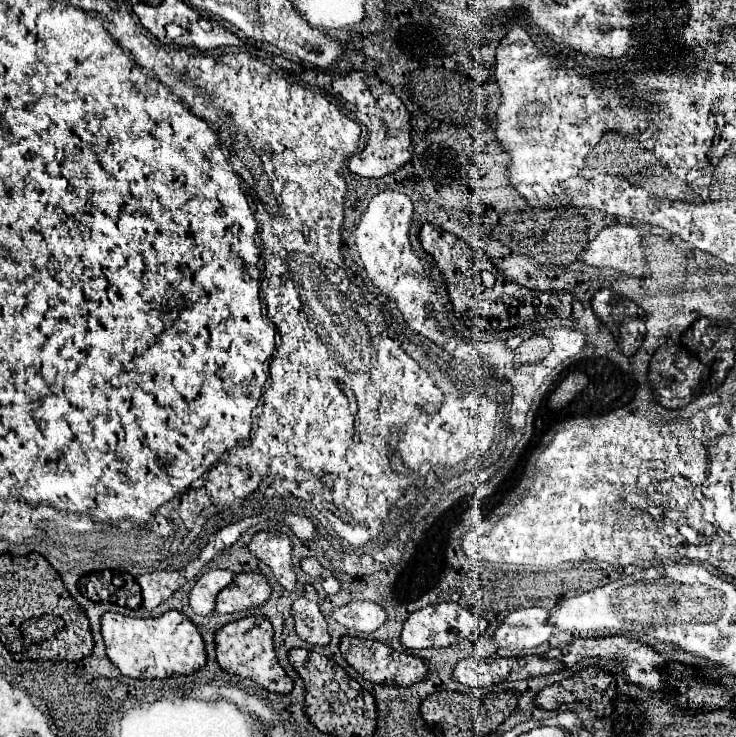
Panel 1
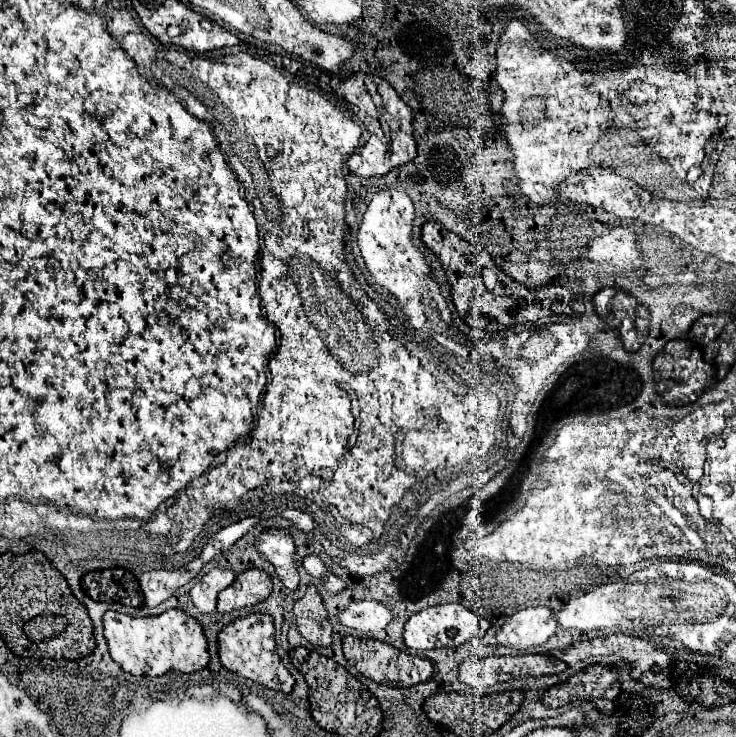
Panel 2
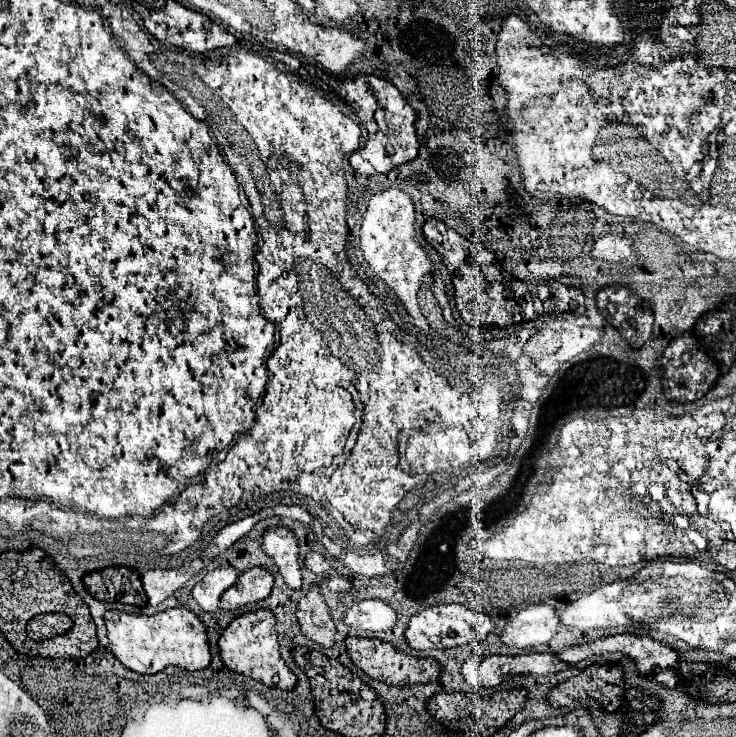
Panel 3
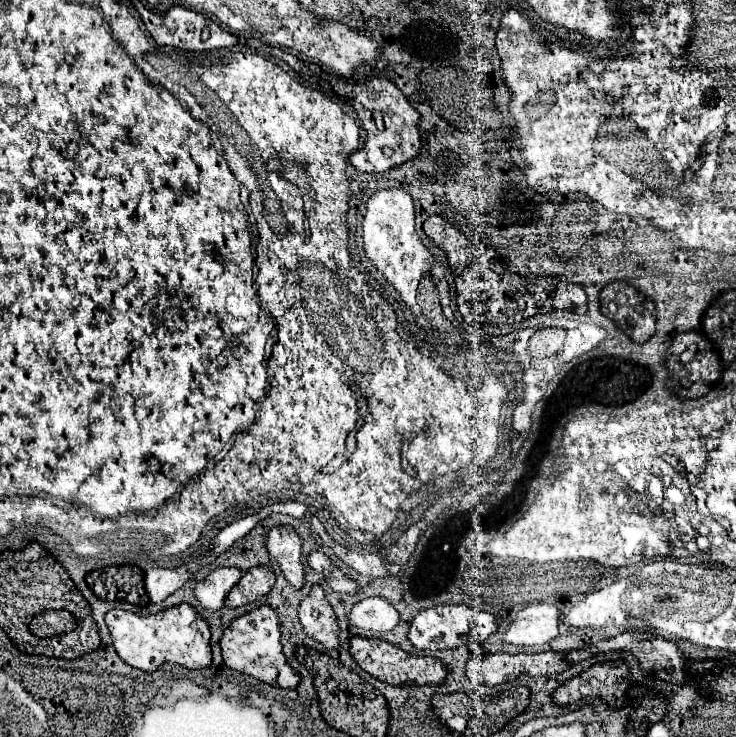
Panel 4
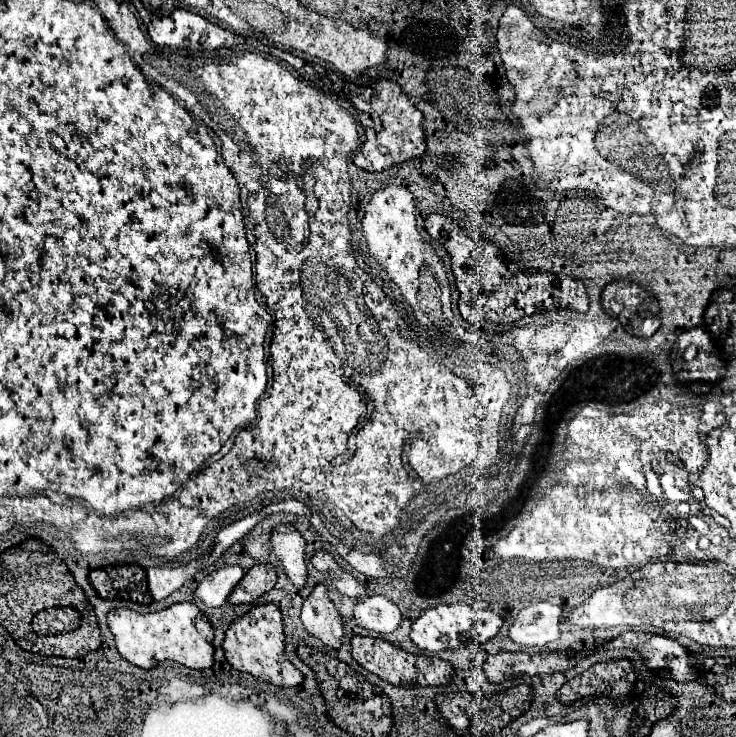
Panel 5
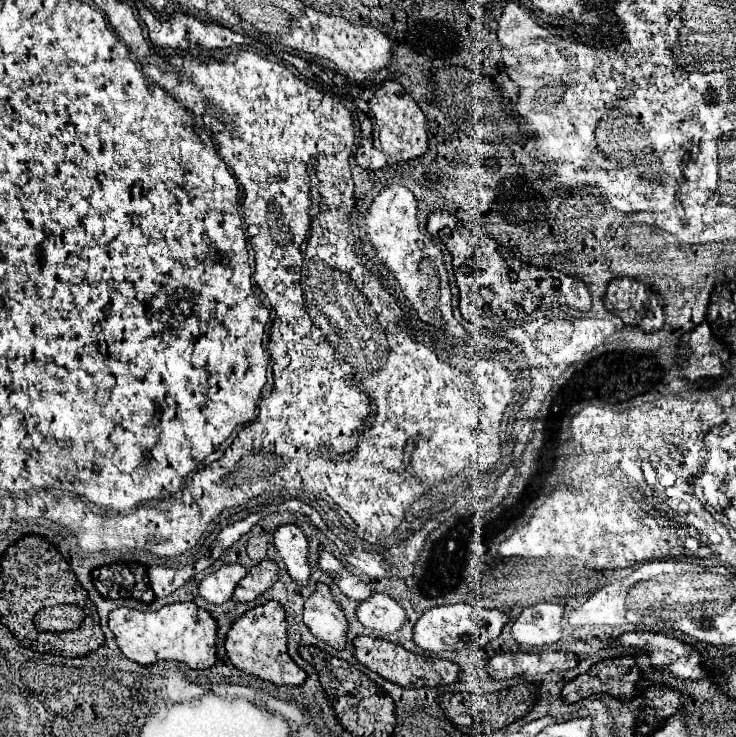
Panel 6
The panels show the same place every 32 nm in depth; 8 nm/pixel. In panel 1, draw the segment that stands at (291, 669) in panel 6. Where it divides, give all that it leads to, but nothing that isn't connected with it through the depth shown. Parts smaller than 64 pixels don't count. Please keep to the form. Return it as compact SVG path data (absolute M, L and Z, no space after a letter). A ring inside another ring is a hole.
M246 616L242 620L230 622L216 632L216 656L218 664L232 674L250 678L264 686L266 690L288 694L294 686L292 678L284 672L280 662L276 660L274 642L272 642L272 624L264 616Z

